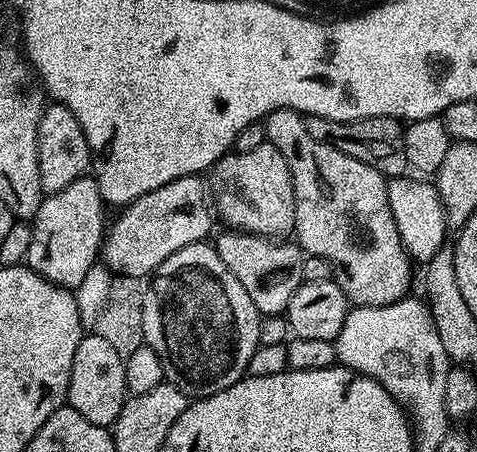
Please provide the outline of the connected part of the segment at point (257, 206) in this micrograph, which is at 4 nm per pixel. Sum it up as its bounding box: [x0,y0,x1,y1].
[207,142,295,239]

